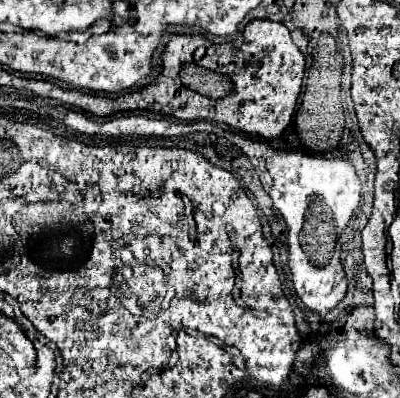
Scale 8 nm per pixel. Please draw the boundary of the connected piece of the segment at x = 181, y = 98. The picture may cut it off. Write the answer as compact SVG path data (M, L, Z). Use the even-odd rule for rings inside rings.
M252 20L244 30L242 40L246 44L246 58L242 58L242 68L238 68L238 74L230 72L230 80L234 82L234 92L220 100L212 100L194 90L184 88L180 82L182 66L186 62L192 62L194 50L198 46L208 46L208 40L200 36L172 36L164 50L162 74L156 78L152 86L138 92L138 104L136 104L138 110L152 110L186 122L192 120L224 122L240 132L246 132L262 140L278 138L290 124L300 96L304 68L306 68L304 54L292 42L288 28L284 24L270 20Z

